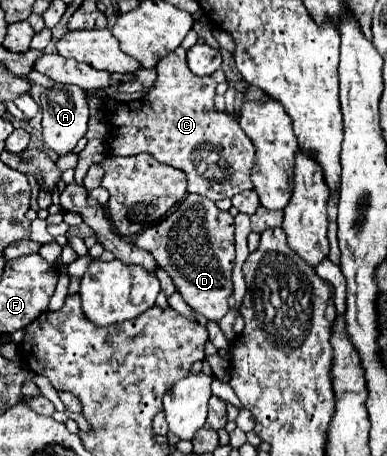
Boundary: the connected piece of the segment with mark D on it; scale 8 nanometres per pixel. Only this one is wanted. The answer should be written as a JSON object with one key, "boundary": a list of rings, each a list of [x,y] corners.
{"boundary":[[[186,195],[182,205],[170,213],[164,221],[148,227],[136,237],[136,245],[150,251],[156,263],[172,277],[182,299],[196,309],[200,315],[212,321],[220,321],[228,313],[228,297],[232,295],[232,265],[234,265],[234,217],[226,211],[222,213],[214,201],[202,195]]]}

